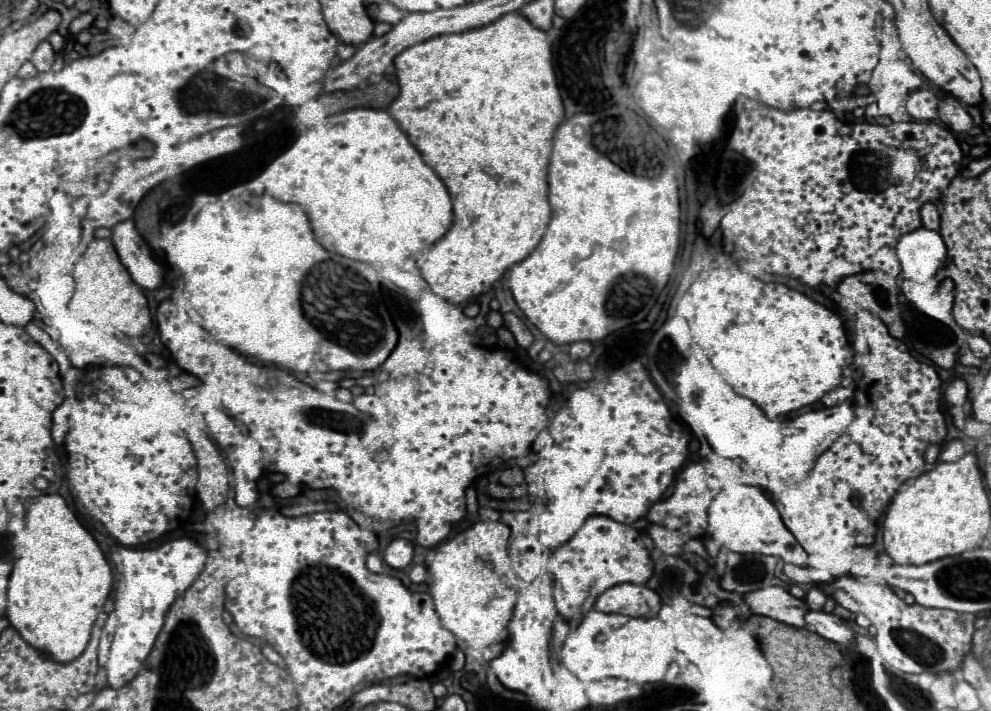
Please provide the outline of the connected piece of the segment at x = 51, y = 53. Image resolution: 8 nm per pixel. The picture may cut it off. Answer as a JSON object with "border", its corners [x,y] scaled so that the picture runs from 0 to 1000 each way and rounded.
{"border":[[[47,56],[41,59],[39,68],[33,73],[31,87],[35,90],[37,98],[49,98],[53,93],[53,87],[55,87],[55,70],[53,70],[53,65]]]}

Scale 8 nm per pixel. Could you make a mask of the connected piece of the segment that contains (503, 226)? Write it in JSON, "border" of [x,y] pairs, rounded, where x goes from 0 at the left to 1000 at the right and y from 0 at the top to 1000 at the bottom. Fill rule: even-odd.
{"border":[[[514,17],[514,20],[508,20],[506,25],[502,25],[502,31],[495,31],[493,37],[485,37],[481,42],[469,42],[465,48],[439,51],[439,53],[433,53],[433,56],[421,62],[421,65],[415,65],[415,68],[407,70],[405,76],[401,76],[401,82],[397,84],[397,93],[399,93],[405,132],[395,146],[393,158],[401,169],[405,183],[409,183],[413,197],[419,203],[419,208],[427,217],[427,225],[441,242],[441,248],[453,264],[453,273],[457,281],[457,295],[459,295],[459,309],[457,309],[457,318],[453,321],[453,326],[443,340],[439,340],[431,354],[427,354],[421,363],[421,371],[423,371],[429,394],[433,397],[433,402],[443,416],[451,419],[453,425],[463,428],[467,422],[473,422],[477,416],[487,414],[499,394],[506,391],[506,385],[514,374],[532,363],[538,354],[538,349],[542,346],[542,340],[548,335],[548,326],[558,307],[558,293],[554,284],[556,205],[558,205],[560,183],[566,177],[570,163],[568,163],[568,143],[566,143],[566,132],[562,124],[558,90],[556,90],[556,65],[552,56],[552,45],[540,39],[528,20]]]}

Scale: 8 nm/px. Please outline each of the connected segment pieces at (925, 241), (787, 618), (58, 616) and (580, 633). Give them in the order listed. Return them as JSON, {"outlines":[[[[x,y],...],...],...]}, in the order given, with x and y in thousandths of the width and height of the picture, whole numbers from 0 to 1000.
{"outlines":[[[[925,321],[907,335],[905,363],[913,391],[933,397],[941,391],[950,374],[954,374],[956,352],[948,326]]],[[[774,824],[762,833],[756,833],[750,838],[752,850],[756,852],[758,864],[764,866],[774,866],[784,875],[796,878],[796,880],[812,880],[810,866],[816,858],[810,844],[800,841],[794,830],[788,824]]],[[[43,695],[29,703],[23,776],[15,790],[7,830],[7,869],[11,880],[25,897],[25,903],[29,903],[35,914],[41,914],[41,920],[53,925],[53,931],[70,934],[80,925],[92,897],[96,869],[110,841],[112,821],[114,805],[108,785],[104,782],[94,754],[70,717],[66,703],[60,695]]],[[[596,858],[572,895],[566,923],[572,942],[588,959],[621,951],[641,962],[655,962],[667,959],[677,934],[677,897],[665,869],[639,869]]]]}

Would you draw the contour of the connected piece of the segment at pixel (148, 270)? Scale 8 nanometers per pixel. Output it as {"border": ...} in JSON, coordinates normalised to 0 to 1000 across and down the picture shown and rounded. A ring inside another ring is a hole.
{"border":[[[122,312],[114,323],[114,343],[116,352],[124,368],[124,374],[130,380],[132,391],[146,408],[156,408],[164,399],[164,383],[162,374],[152,363],[152,349],[148,340],[140,332],[134,312]]]}

